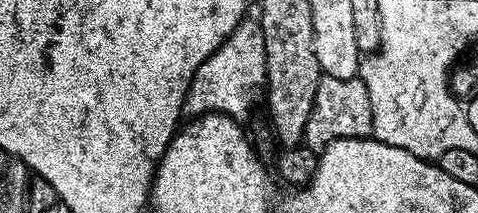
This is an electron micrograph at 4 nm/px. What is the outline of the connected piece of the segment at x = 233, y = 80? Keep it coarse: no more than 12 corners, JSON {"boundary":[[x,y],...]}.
{"boundary":[[242,18],[195,69],[184,114],[245,121],[265,82],[261,24]]}

